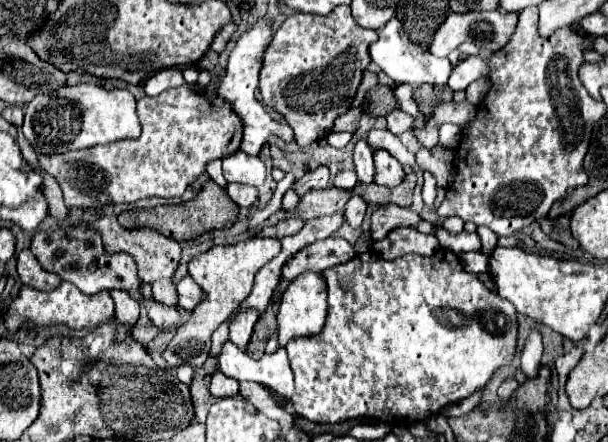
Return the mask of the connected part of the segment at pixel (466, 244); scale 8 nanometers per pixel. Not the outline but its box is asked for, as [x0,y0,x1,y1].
[434,222,480,254]

